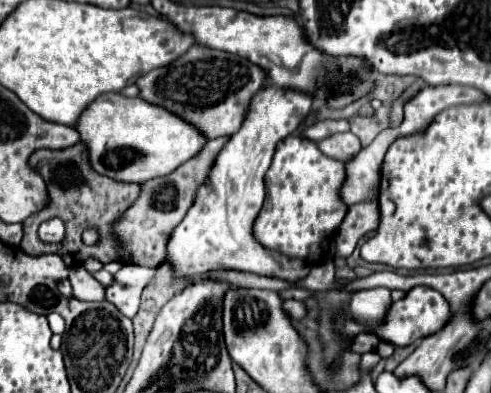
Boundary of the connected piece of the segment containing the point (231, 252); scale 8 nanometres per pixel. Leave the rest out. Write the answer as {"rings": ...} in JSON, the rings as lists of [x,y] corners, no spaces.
{"rings":[[[267,85],[255,95],[255,103],[251,103],[251,111],[247,111],[247,121],[243,121],[243,127],[231,135],[221,149],[207,183],[197,191],[193,207],[183,223],[171,233],[167,261],[173,263],[181,275],[197,277],[209,269],[241,269],[257,275],[299,281],[309,273],[309,265],[301,259],[287,259],[285,255],[267,251],[251,235],[251,223],[265,199],[263,177],[271,165],[275,147],[281,139],[297,131],[309,111],[311,97],[299,91],[283,91],[281,87]]]}

